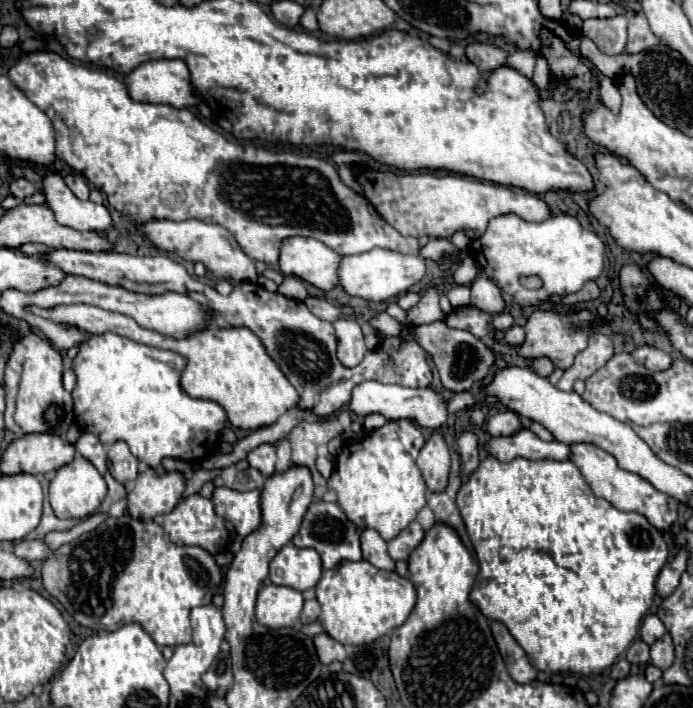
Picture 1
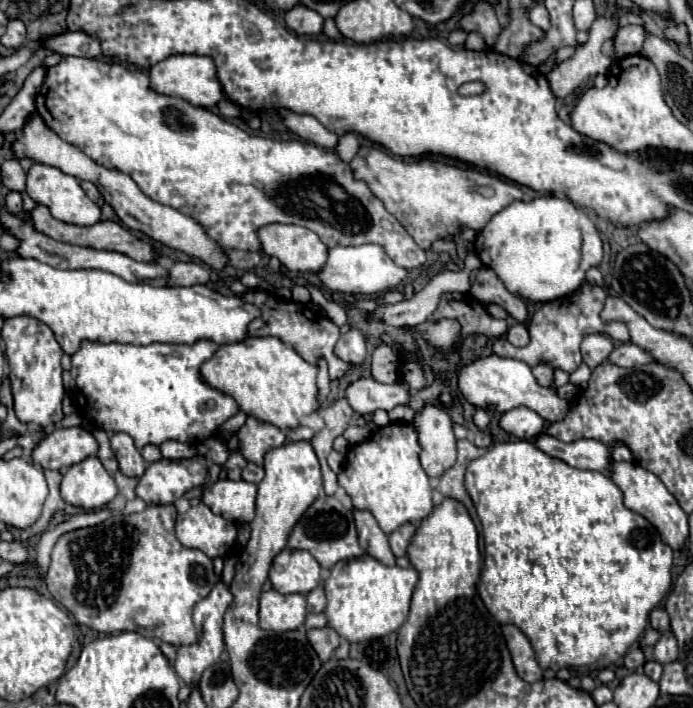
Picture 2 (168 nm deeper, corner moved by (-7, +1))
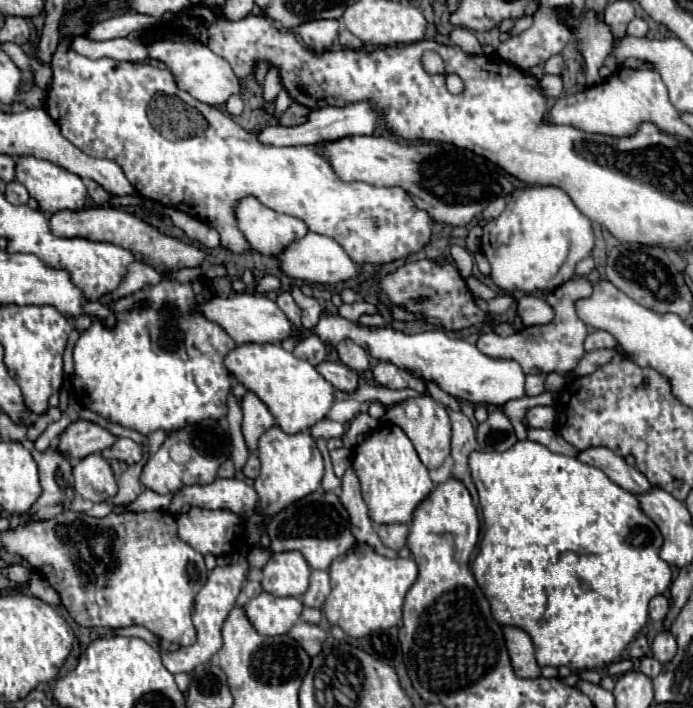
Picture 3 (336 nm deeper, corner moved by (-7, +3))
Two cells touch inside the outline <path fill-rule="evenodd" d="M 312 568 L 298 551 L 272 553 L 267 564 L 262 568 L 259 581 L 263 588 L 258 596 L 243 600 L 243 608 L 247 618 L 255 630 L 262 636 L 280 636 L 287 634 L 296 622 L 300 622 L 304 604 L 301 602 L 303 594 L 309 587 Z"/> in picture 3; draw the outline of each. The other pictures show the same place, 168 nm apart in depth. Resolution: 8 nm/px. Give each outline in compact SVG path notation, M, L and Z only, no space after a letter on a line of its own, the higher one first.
M298 551L272 553L262 568L259 581L263 591L277 597L302 598L309 587L312 568Z
M270 592L243 600L247 618L262 636L287 634L296 622L300 622L304 609L300 598L277 597Z

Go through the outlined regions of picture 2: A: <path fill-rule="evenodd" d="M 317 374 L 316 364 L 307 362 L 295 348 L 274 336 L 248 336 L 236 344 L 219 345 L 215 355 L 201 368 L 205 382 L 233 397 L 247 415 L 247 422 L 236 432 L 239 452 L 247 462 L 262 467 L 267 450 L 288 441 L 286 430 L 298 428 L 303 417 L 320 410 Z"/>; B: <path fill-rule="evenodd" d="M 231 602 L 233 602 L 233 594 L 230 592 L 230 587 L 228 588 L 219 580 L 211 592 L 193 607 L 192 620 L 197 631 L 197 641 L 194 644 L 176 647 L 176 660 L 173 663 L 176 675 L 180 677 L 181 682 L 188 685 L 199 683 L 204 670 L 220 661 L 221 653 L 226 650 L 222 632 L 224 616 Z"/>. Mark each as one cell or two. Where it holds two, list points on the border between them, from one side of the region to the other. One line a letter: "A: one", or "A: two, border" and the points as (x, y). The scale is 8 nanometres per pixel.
A: two, border (247, 415), (253, 415), (258, 419), (268, 421), (284, 432)
B: one

